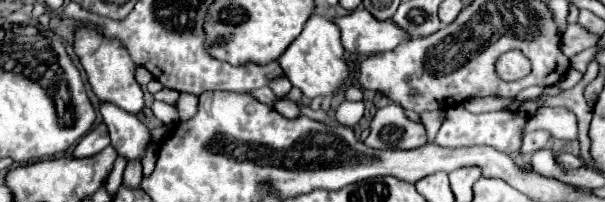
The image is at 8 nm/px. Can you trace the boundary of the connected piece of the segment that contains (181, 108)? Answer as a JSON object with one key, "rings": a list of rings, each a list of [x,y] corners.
{"rings":[[[180,94],[176,108],[180,112],[180,122],[186,122],[186,120],[194,118],[198,112],[198,98],[192,94]]]}

